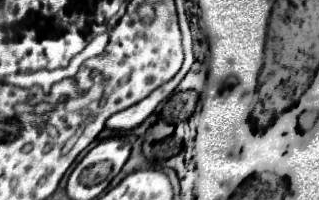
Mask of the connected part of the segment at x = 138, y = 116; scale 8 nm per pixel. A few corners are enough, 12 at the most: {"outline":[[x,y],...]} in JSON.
{"outline":[[183,35],[185,63],[169,83],[109,117],[105,127],[131,131],[175,91],[195,63],[191,35]]}

